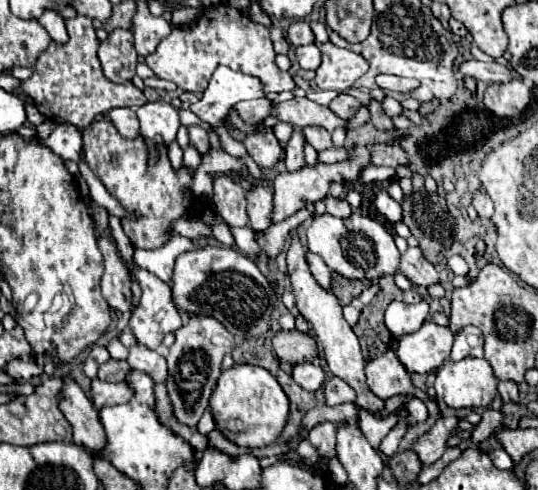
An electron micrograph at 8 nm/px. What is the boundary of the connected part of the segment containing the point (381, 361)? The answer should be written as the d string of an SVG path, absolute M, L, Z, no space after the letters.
M387 349L383 355L371 359L365 365L365 375L367 375L367 385L369 389L381 397L381 399L389 399L393 395L413 395L419 399L427 399L427 393L419 391L413 383L411 383L411 375L405 371L405 367L399 363L395 351Z

